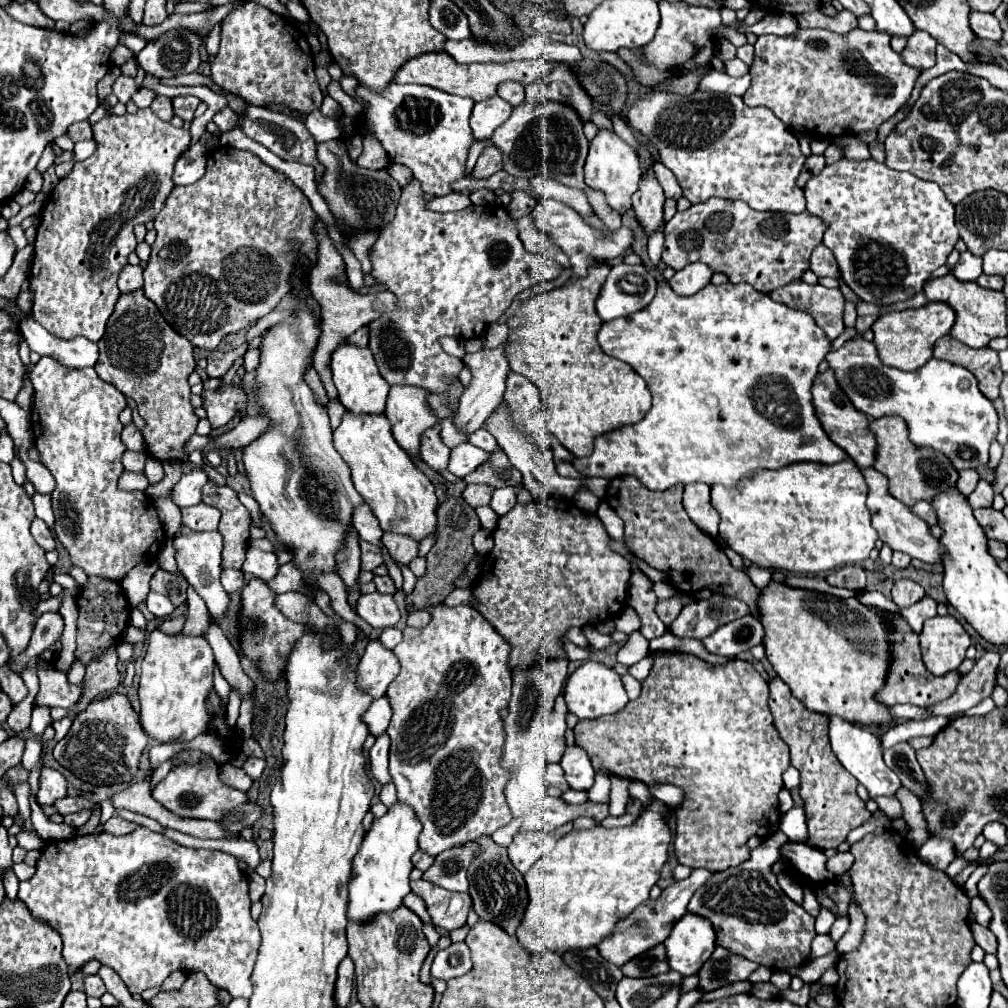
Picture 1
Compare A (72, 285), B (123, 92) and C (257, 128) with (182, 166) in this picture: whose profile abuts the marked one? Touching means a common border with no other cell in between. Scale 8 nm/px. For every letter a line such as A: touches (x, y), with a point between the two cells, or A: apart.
A: touches (174, 166)
B: apart
C: apart

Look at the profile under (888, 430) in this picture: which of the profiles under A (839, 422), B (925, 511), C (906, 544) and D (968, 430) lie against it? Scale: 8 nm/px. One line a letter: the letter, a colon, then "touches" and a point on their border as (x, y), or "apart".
A: touches (876, 442)
B: touches (920, 500)
C: touches (888, 488)
D: touches (919, 445)

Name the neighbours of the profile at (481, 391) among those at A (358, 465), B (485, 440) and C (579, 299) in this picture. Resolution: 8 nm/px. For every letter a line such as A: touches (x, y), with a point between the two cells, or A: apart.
A: apart
B: touches (475, 430)
C: touches (506, 354)

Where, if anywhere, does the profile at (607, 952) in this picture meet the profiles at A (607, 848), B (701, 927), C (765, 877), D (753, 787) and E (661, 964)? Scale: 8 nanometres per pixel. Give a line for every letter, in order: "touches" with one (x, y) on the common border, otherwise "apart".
A: touches (620, 920)
B: touches (673, 927)
C: touches (696, 890)
D: touches (703, 868)
E: touches (641, 953)

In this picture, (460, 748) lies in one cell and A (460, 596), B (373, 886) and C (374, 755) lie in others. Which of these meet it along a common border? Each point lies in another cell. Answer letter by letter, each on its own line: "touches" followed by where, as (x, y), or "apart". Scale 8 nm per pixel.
A: touches (456, 605)
B: touches (417, 820)
C: touches (388, 756)

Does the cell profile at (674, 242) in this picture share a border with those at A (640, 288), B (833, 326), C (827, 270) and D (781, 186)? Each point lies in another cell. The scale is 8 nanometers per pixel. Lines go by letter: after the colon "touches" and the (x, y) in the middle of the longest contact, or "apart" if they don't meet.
A: apart
B: touches (785, 284)
C: touches (811, 253)
D: touches (749, 205)

